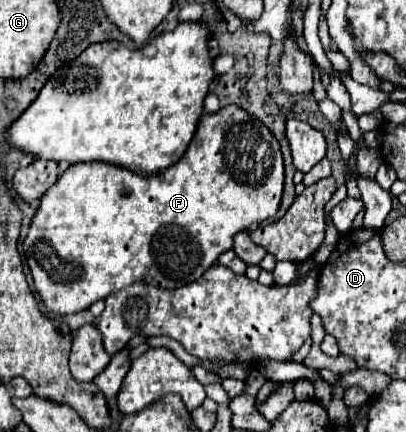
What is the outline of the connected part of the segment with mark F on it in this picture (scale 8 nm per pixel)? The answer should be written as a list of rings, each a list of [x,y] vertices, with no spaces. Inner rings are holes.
[[[228,105],[218,113],[202,115],[184,157],[160,175],[140,177],[130,169],[104,161],[70,165],[44,195],[22,249],[46,307],[60,315],[78,313],[136,281],[176,289],[200,279],[220,253],[232,249],[236,233],[276,215],[282,189],[284,161],[272,131],[244,109]]]

